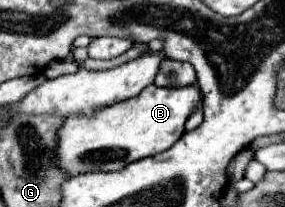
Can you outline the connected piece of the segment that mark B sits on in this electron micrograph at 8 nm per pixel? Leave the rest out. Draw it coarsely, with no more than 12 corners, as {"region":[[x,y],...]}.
{"region":[[199,87],[71,115],[55,165],[117,171],[183,135]]}

